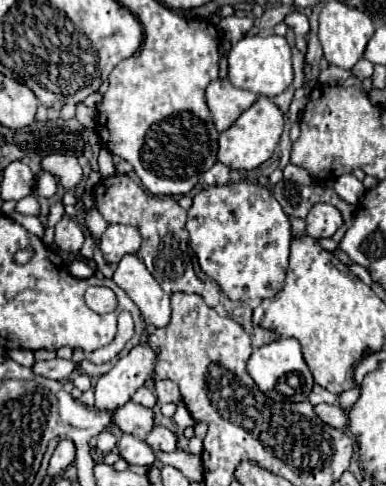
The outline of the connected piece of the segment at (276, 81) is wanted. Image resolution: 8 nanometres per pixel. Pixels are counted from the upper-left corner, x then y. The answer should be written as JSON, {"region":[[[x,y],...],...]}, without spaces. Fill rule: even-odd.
{"region":[[[245,36],[229,52],[229,80],[237,88],[251,90],[259,96],[277,96],[285,92],[293,82],[291,46],[283,36]]]}

